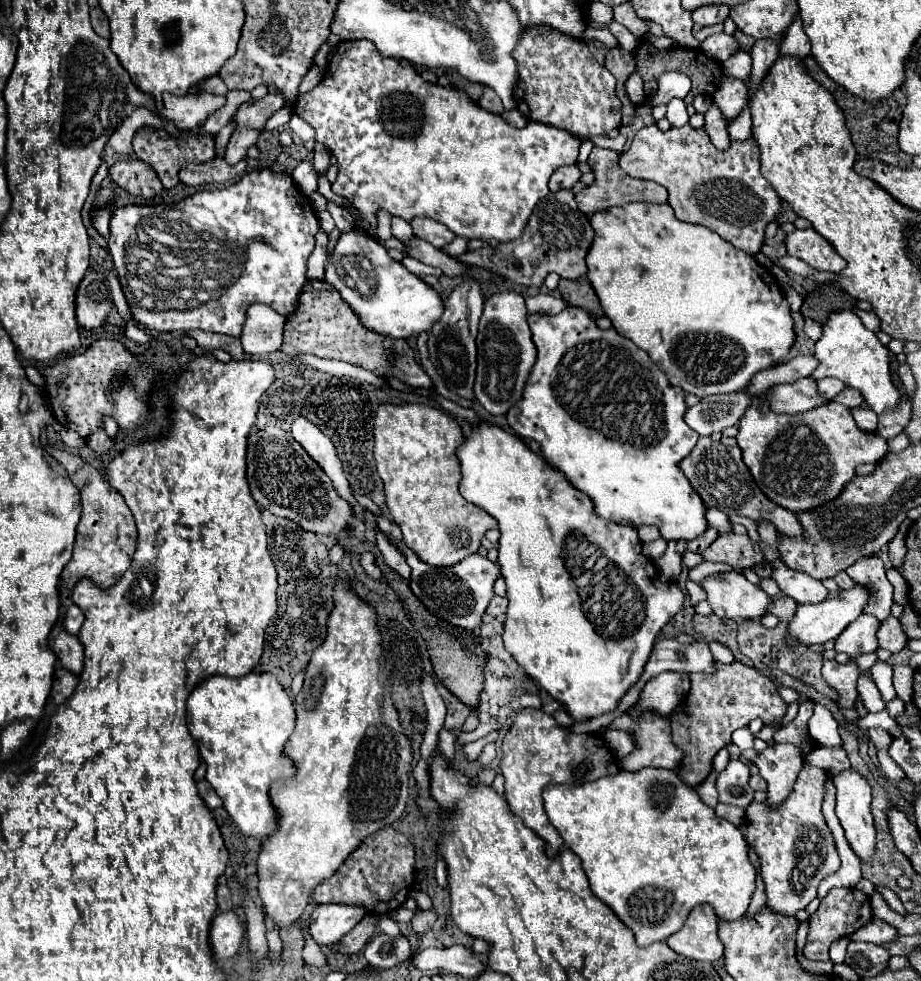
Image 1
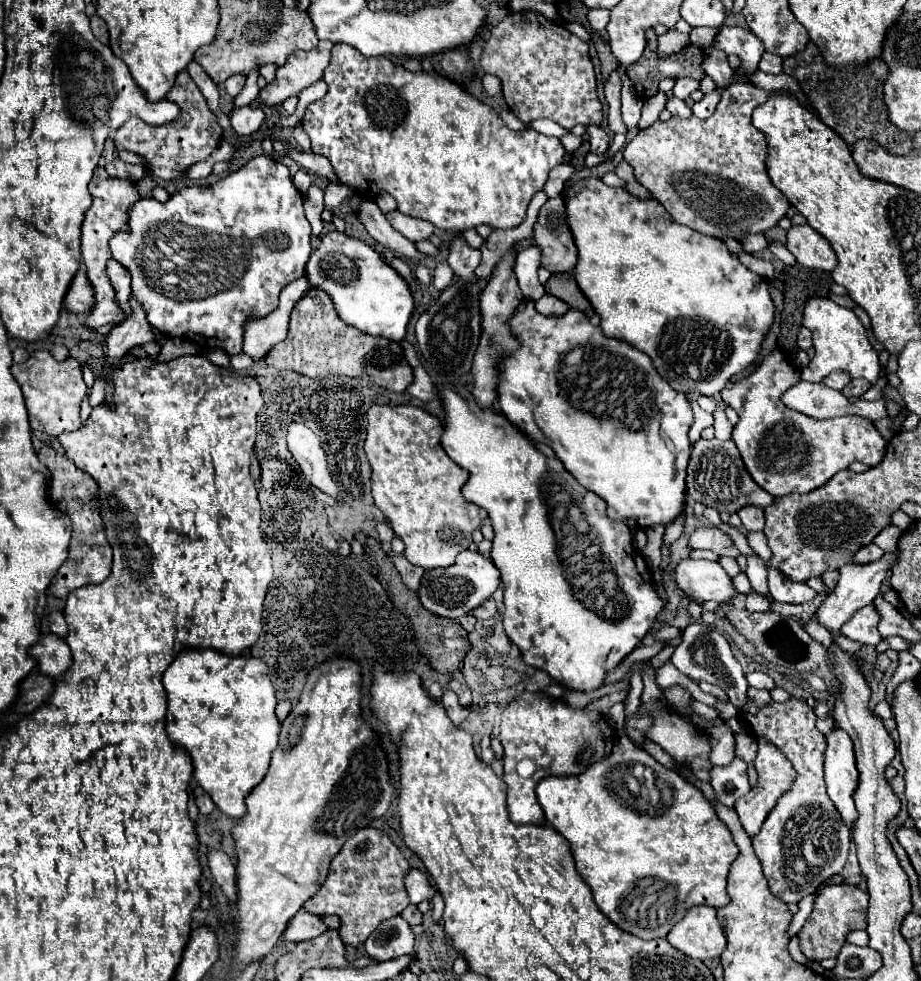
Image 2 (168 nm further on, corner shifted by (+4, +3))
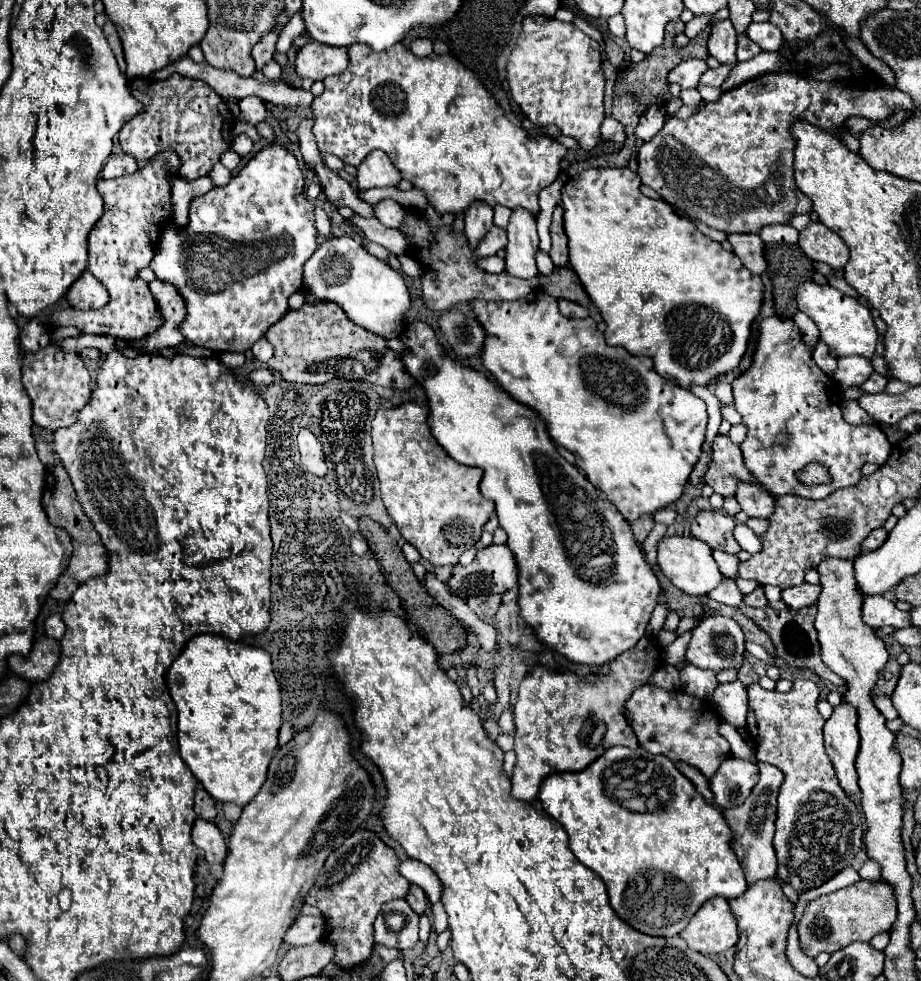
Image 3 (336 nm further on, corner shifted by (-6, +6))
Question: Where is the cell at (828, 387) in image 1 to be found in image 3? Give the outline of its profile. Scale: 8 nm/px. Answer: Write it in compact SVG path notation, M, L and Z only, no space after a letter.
M848 356L848 358L838 358L838 368L832 374L832 378L842 386L860 386L868 376L874 372L870 360L864 360L862 356Z

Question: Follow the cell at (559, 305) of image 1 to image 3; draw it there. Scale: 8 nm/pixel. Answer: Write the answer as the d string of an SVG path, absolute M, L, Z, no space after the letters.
M564 298L558 300L558 308L568 318L586 318L588 316L588 310L584 306L580 306L576 302L570 302L570 300L564 300Z

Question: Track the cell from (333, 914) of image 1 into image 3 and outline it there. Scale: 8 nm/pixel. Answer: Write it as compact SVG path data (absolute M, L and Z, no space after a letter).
M298 916L284 936L290 946L306 946L320 942L326 932L326 920L322 916Z

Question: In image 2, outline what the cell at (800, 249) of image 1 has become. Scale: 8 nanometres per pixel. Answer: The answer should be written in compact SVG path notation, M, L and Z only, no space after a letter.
M794 225L788 231L786 247L804 267L828 273L836 267L836 253L832 245L810 225Z

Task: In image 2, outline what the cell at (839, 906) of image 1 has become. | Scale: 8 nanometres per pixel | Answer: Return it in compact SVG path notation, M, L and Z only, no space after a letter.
M828 885L822 887L814 901L814 909L798 931L800 949L810 961L822 961L828 957L836 957L840 947L846 943L850 931L866 927L866 913L868 913L868 893L858 889L856 885Z

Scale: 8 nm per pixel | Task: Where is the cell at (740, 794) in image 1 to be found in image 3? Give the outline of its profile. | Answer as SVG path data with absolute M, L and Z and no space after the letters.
M728 756L728 760L720 764L718 772L710 780L716 806L734 808L734 806L744 804L744 800L748 798L756 782L758 782L756 762Z

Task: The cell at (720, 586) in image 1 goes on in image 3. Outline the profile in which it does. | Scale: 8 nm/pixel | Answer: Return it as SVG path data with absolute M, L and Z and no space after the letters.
M670 536L658 542L658 566L664 576L672 580L676 588L690 596L706 596L712 588L720 586L724 574L718 570L716 560L712 558L712 550L708 544L700 542L698 538L684 538L684 536Z

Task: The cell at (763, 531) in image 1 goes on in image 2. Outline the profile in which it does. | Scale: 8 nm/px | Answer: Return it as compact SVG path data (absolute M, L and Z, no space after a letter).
M754 505L742 507L742 509L738 509L738 515L742 519L742 525L748 531L762 531L764 529L764 511L760 507L754 507Z

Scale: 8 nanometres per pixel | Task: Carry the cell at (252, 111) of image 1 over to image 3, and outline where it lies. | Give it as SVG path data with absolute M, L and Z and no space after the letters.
M310 42L296 56L296 76L302 80L324 80L326 76L344 72L344 68L348 68L346 48Z

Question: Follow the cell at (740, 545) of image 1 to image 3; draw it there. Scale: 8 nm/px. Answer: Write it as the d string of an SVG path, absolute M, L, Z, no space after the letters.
M704 510L692 522L692 536L706 542L712 550L738 554L742 548L734 540L734 526L732 516L718 510Z

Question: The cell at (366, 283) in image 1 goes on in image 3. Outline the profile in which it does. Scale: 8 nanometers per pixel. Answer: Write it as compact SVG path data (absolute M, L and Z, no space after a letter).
M340 236L322 242L304 264L304 288L318 300L336 302L352 322L382 338L398 338L406 328L404 320L412 300L402 274L372 256L354 238Z

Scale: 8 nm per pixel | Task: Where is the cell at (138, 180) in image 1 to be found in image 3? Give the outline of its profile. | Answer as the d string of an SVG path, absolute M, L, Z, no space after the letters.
M124 154L118 158L108 158L108 162L102 168L102 178L120 178L126 174L134 174L138 170L136 158Z

